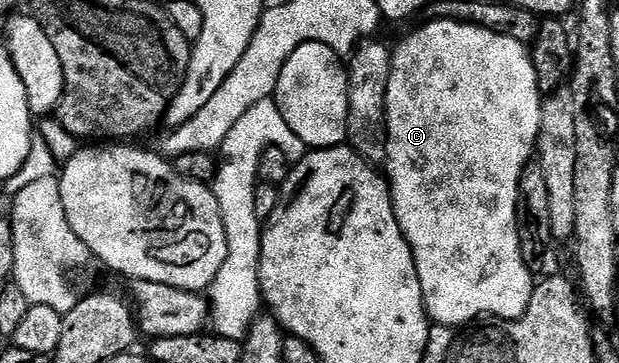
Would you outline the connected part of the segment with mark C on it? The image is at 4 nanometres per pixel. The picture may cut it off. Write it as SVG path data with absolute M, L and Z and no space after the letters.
M433 18L432 23L428 23L425 27L417 29L413 35L408 35L401 41L392 51L392 72L390 73L390 81L388 82L388 92L386 93L386 113L388 114L388 157L386 160L386 178L392 188L392 204L394 205L394 213L398 225L402 229L402 233L406 237L406 241L412 250L414 257L414 265L418 269L418 281L422 285L422 297L424 298L424 307L428 310L429 320L433 324L443 325L445 327L460 327L468 325L471 319L476 319L479 315L492 315L493 320L503 321L505 319L518 319L524 316L528 306L530 305L530 297L532 296L532 288L534 286L533 272L528 270L526 261L522 261L522 249L520 248L520 238L518 237L516 206L520 202L520 182L522 181L522 173L526 169L528 163L533 162L534 156L537 154L536 142L540 137L540 126L542 125L542 96L538 89L538 77L534 73L534 65L529 48L525 44L514 41L511 37L502 37L498 33L494 33L490 29L482 29L475 27L469 23L459 23L453 19Z

